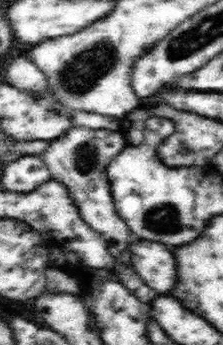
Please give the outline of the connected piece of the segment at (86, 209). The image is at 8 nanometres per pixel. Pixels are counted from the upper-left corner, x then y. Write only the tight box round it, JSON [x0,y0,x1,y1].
[42,126,157,303]

